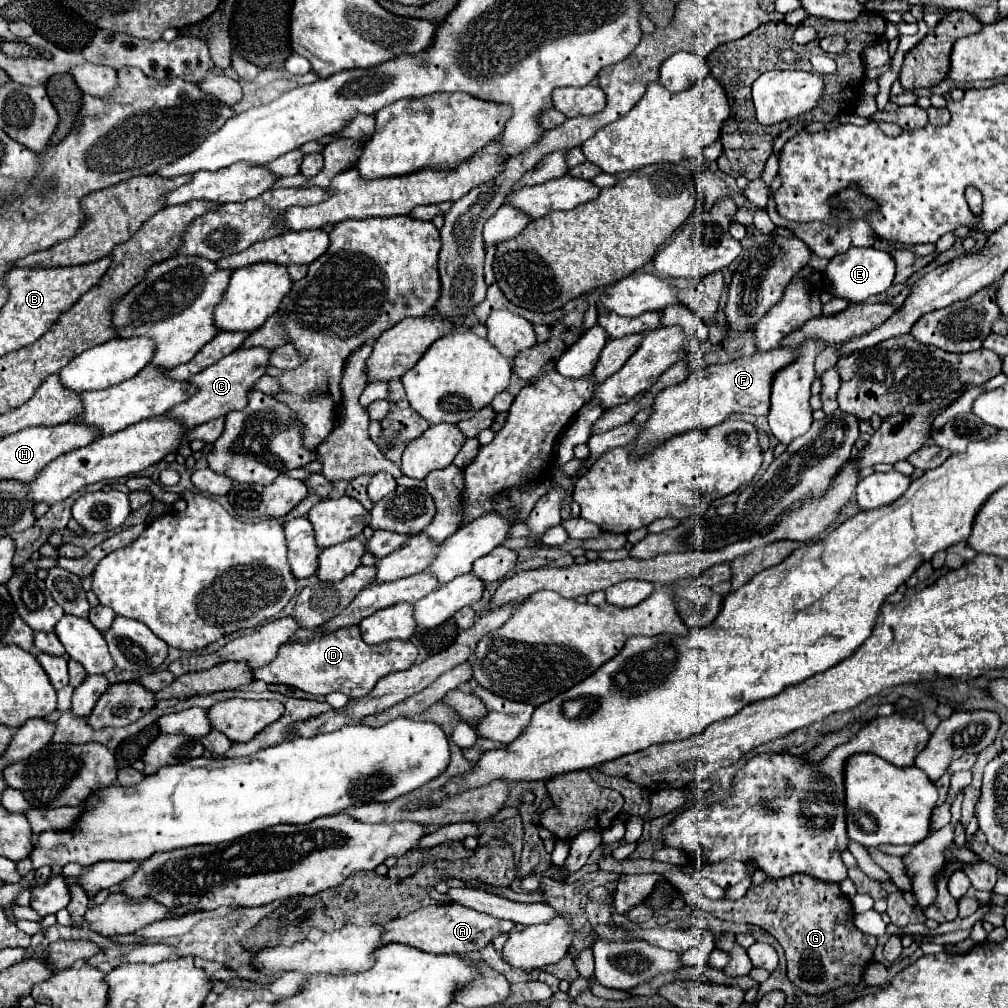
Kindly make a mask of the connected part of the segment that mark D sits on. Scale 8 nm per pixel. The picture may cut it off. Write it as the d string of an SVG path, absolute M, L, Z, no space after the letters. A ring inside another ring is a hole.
M359 626L337 628L333 632L319 632L309 642L287 642L277 654L277 660L255 670L255 680L265 684L285 684L299 688L307 694L327 696L331 692L343 692L349 698L367 696L379 678L389 672L407 670L415 664L417 648L409 640L391 640L383 644L365 644Z

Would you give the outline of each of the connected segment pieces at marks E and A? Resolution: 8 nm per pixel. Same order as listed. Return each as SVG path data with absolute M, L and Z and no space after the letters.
M851 248L831 258L823 270L823 278L829 286L829 294L855 304L865 302L869 296L885 292L893 284L893 276L895 276L895 262L887 252L877 248Z
M435 904L419 908L403 918L395 918L387 924L383 924L383 944L407 944L423 952L431 954L479 954L497 934L511 932L515 928L515 922L511 920L499 920L481 912L475 912L461 904Z

